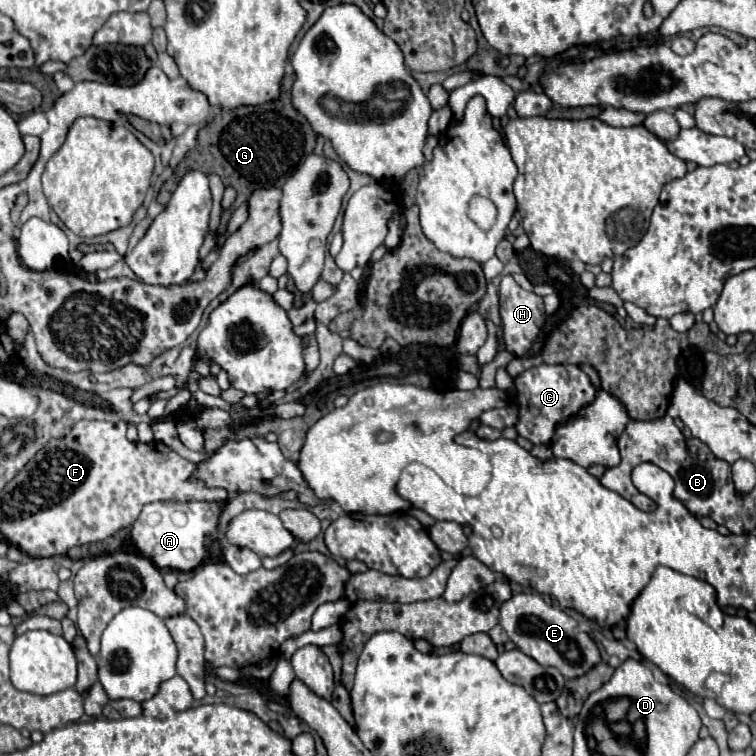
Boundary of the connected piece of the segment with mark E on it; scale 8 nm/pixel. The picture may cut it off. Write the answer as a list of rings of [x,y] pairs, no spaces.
[[[516,594],[504,602],[500,608],[500,624],[518,650],[534,658],[540,666],[560,670],[564,678],[582,676],[600,662],[598,646],[586,632],[576,630],[576,620],[560,608],[546,604],[538,594]]]

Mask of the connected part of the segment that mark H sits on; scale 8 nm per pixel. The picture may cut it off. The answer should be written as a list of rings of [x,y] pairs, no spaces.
[[[504,276],[500,282],[500,318],[502,318],[502,338],[504,346],[512,356],[526,356],[534,342],[542,336],[542,326],[546,322],[546,312],[544,312],[544,300],[542,296],[522,290],[512,276]]]

